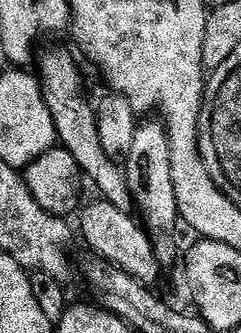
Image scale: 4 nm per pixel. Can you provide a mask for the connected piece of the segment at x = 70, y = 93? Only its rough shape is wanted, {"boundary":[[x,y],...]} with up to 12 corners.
{"boundary":[[74,55],[42,59],[40,82],[61,146],[116,209],[136,204],[100,145],[98,112]]}

